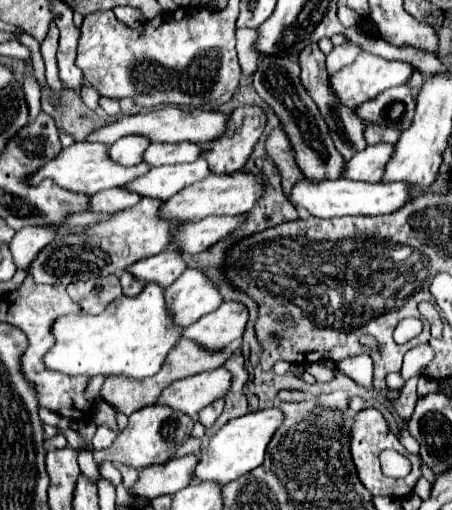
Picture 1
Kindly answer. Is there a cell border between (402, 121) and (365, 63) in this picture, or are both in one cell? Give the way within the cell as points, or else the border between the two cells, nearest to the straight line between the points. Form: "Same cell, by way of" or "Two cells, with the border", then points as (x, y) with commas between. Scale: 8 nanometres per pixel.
Two cells, with the border (355, 110), (360, 105), (366, 103), (366, 101), (371, 101), (380, 93), (383, 93), (386, 89), (406, 84)

